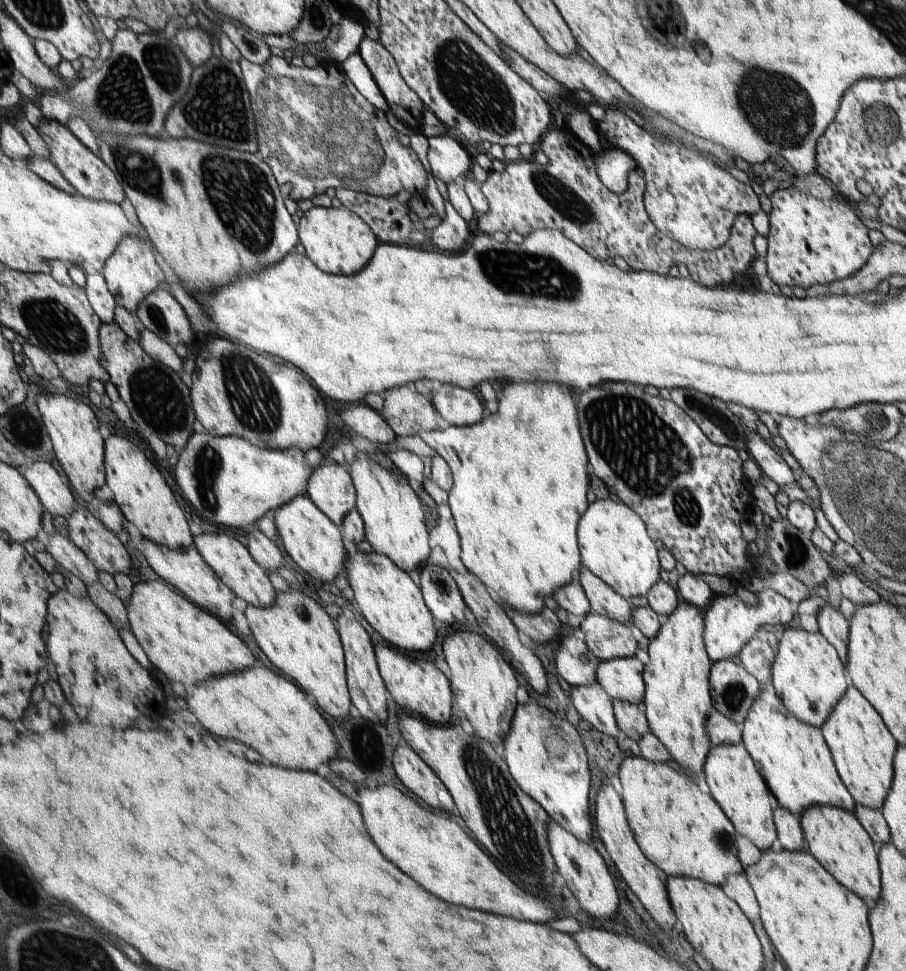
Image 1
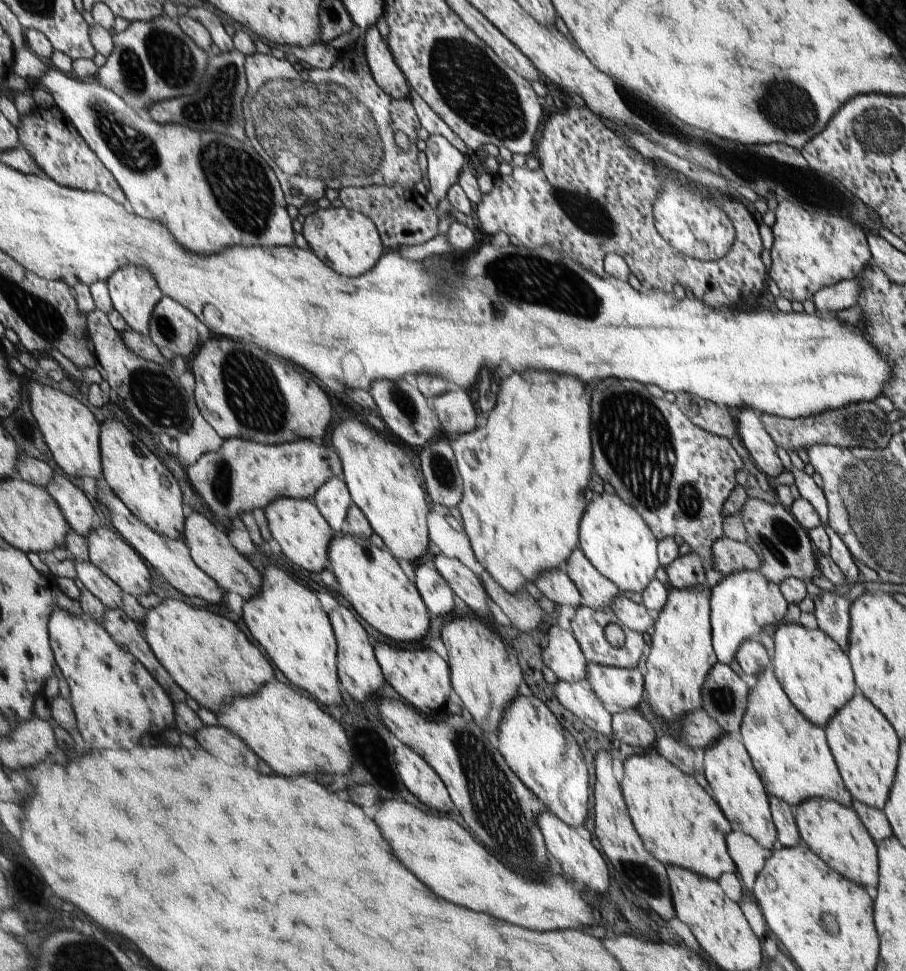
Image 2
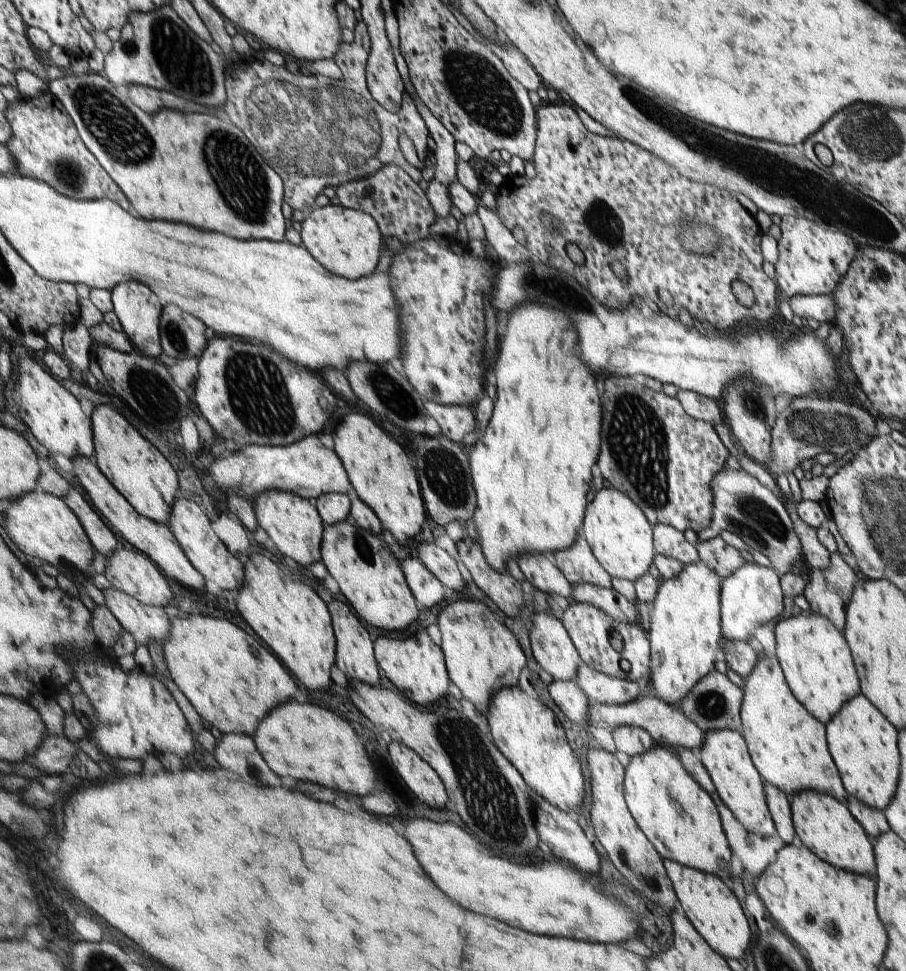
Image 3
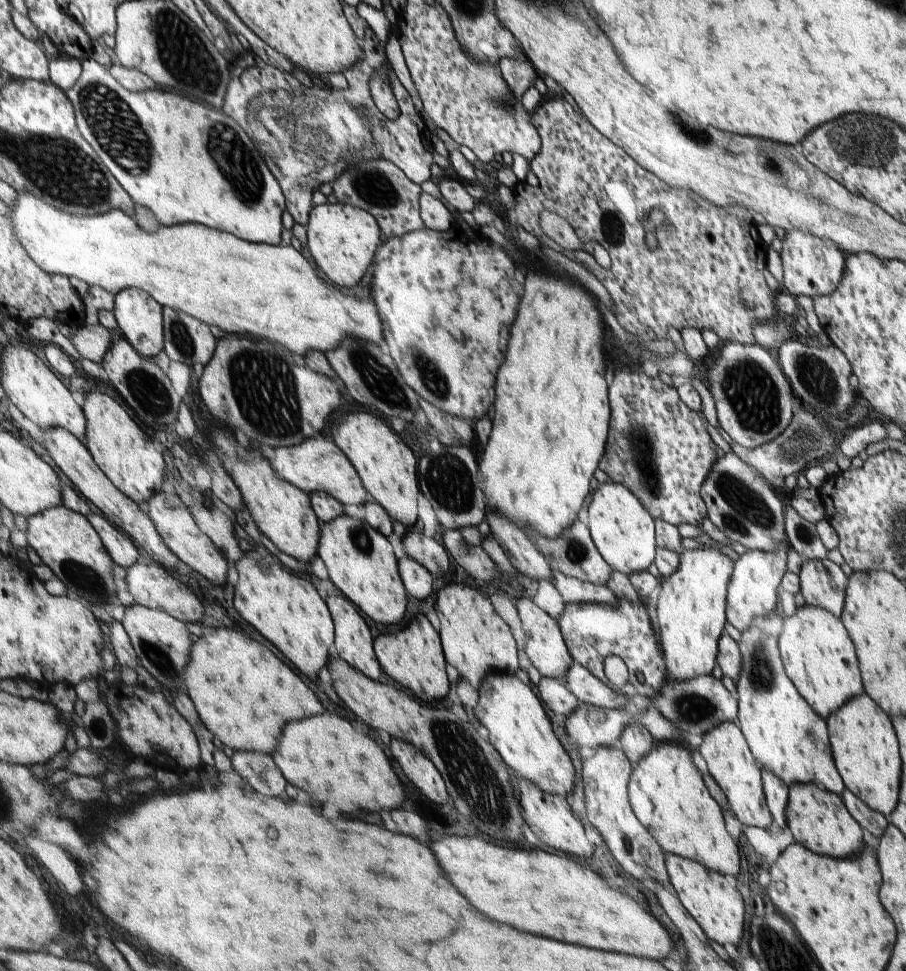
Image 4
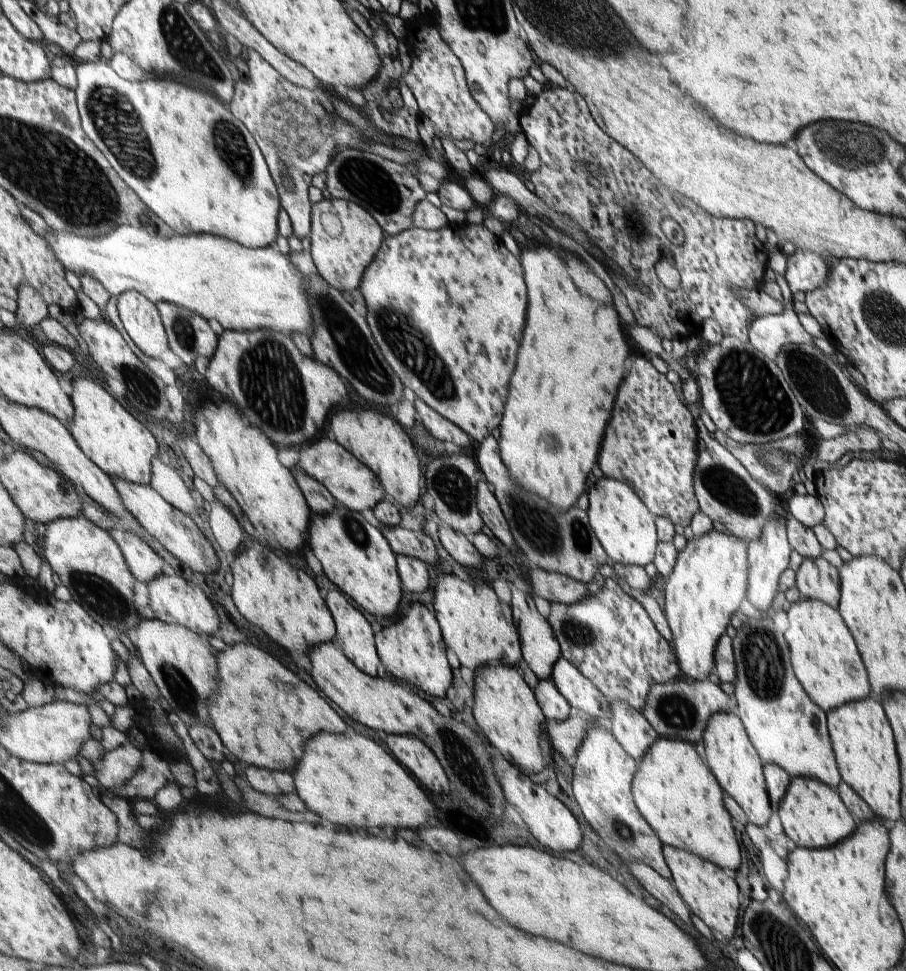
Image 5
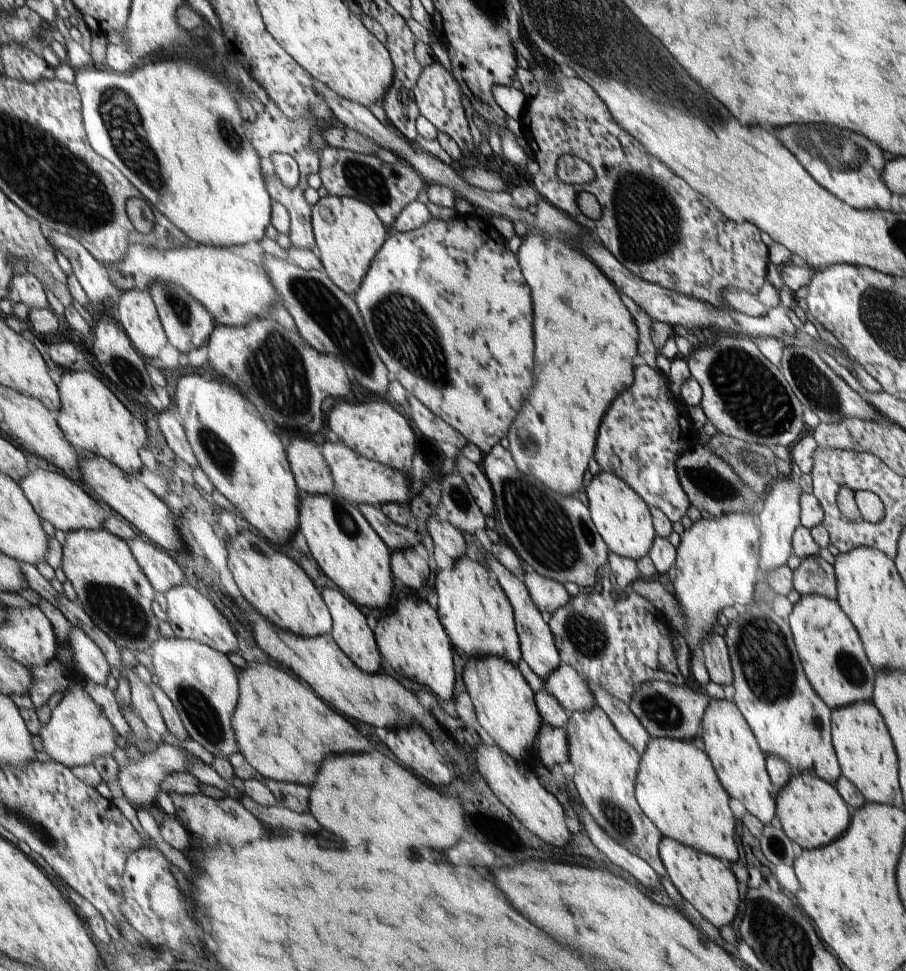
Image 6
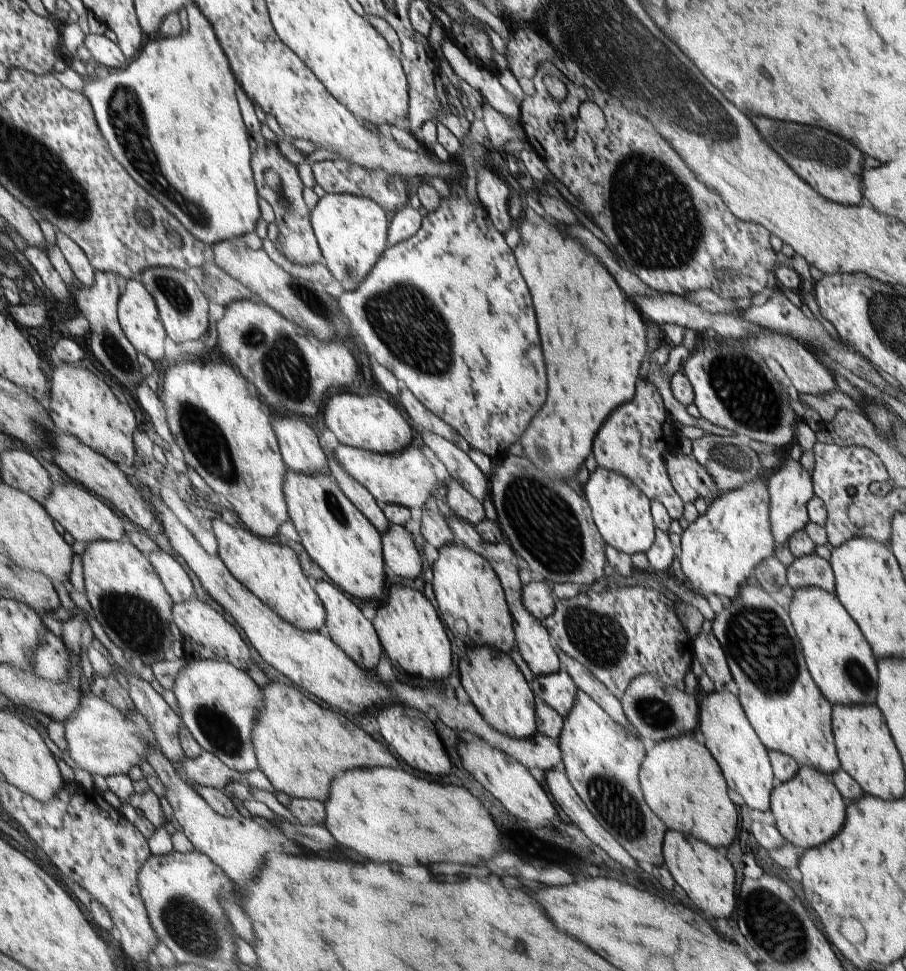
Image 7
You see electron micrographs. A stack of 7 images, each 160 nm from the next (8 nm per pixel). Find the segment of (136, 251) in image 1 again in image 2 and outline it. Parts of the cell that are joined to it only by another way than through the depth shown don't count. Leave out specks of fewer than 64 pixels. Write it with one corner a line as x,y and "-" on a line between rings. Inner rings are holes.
127,266
115,271
106,283
113,308
122,315
130,329
150,338
149,322
158,301
164,296
156,279
144,267

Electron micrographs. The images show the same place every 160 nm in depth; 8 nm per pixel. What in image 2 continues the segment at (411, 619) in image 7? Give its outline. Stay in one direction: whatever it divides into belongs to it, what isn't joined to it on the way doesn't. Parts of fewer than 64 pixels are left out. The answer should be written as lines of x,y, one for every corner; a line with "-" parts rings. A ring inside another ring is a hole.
377,642
374,647
375,657
383,672
385,681
408,702
414,709
422,714
432,714
450,706
448,695
451,685
449,666
442,656
430,648
398,648
387,643

